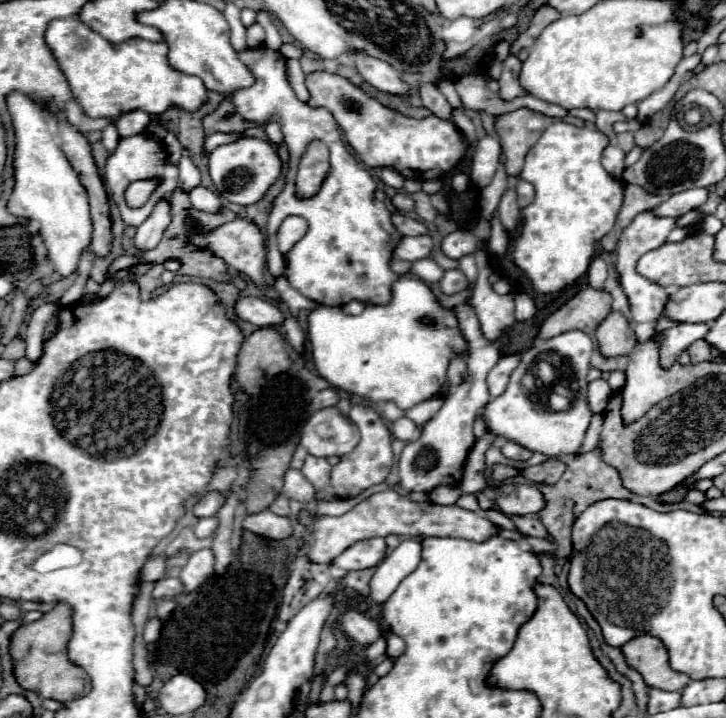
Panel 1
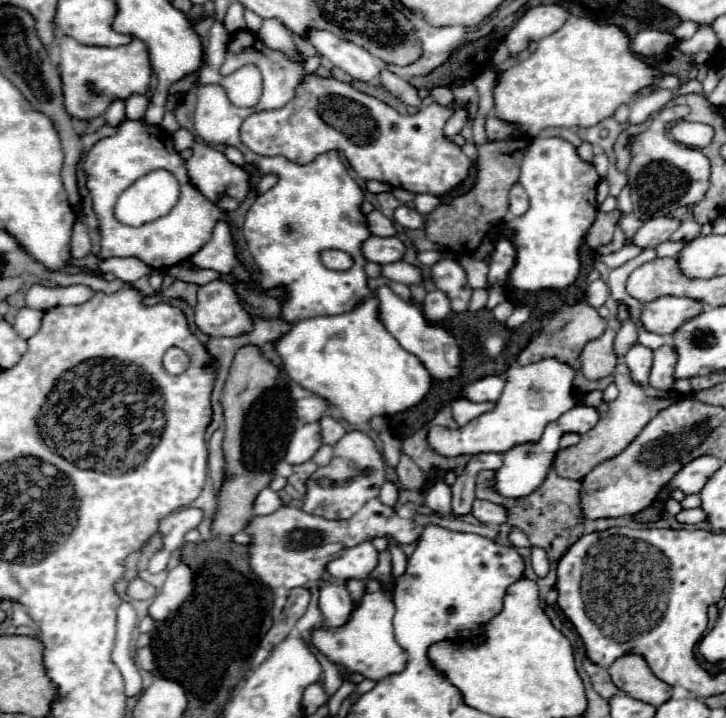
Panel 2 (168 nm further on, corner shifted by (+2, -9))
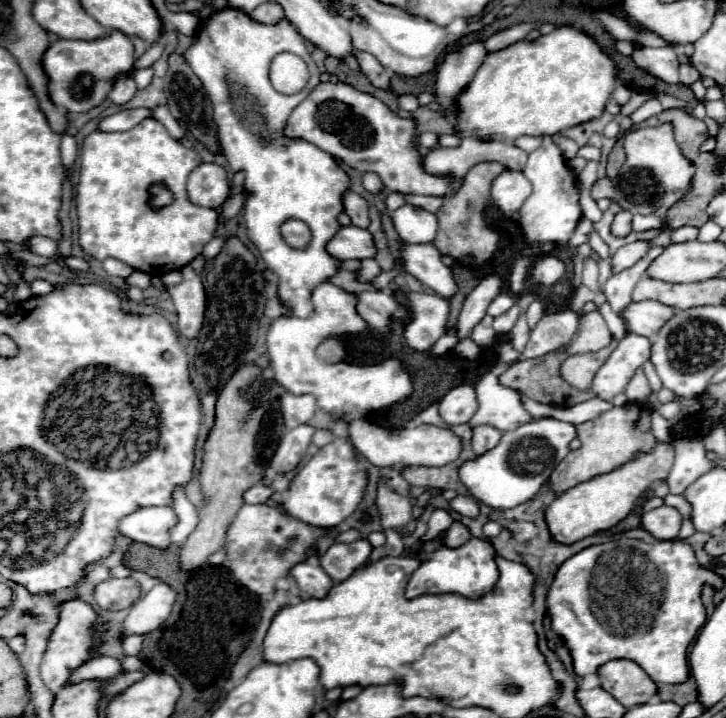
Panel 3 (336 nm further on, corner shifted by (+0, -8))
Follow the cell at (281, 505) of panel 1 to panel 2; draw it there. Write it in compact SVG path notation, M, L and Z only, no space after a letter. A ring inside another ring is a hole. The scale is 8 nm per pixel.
M264 488L258 492L254 500L254 514L272 514L272 510L278 510L282 506L282 500L278 494L270 488Z

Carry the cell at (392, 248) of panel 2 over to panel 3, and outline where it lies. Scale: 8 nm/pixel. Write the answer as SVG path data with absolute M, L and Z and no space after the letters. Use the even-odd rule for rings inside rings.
M354 225L342 227L328 243L328 253L338 259L372 259L376 257L376 241L368 229Z

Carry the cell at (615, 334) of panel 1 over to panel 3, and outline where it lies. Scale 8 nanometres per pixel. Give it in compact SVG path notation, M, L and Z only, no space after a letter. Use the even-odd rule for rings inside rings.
M616 339L598 353L584 353L584 355L572 355L562 363L562 377L576 389L590 389L590 383L594 379L594 373L604 365L608 355L614 351Z

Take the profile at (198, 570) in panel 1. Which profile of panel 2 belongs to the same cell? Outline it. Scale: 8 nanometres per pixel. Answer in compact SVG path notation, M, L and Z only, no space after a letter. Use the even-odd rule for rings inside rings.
M178 564L168 572L166 582L162 584L160 592L154 596L148 608L148 616L156 622L166 620L186 602L188 594L192 594L192 572L188 570L188 566Z

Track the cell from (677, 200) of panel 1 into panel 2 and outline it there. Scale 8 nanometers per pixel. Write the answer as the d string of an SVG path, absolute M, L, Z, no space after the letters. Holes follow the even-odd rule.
M654 218L642 224L642 228L630 238L630 244L646 250L646 248L656 248L658 244L662 244L664 240L668 240L672 236L672 232L680 226L680 220L674 218Z

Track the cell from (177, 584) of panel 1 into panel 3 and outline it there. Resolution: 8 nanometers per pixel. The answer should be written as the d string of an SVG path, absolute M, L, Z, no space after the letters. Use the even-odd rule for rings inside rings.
M132 577L110 579L96 587L96 603L98 607L108 609L108 611L130 607L134 601L138 601L140 595L142 595L140 583L134 581Z

